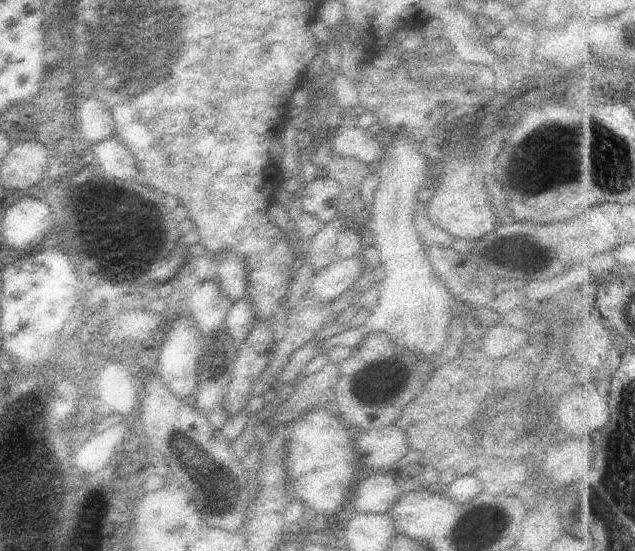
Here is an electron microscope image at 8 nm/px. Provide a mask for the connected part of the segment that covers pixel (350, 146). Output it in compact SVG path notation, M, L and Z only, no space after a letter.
M367 125L362 128L340 128L332 150L342 154L342 156L354 156L358 160L365 162L367 165L380 160L382 156L382 144L380 144L379 132Z

